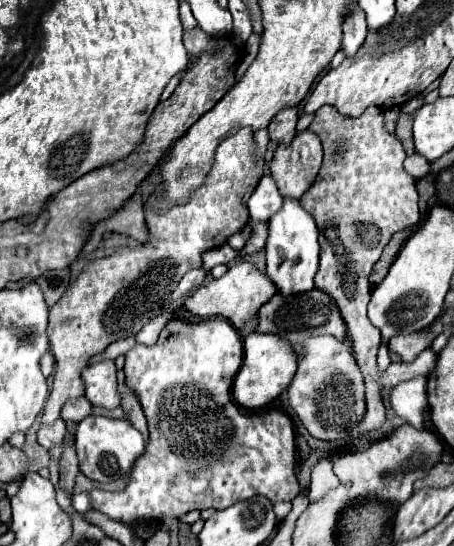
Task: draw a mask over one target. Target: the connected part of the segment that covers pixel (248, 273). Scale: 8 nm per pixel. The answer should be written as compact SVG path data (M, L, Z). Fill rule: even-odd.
M240 261L236 265L232 265L220 279L210 281L208 285L198 287L192 295L186 297L184 301L184 309L196 317L224 317L226 321L230 321L240 335L250 335L256 331L258 327L258 309L276 293L276 285L262 275L252 263L248 261Z

